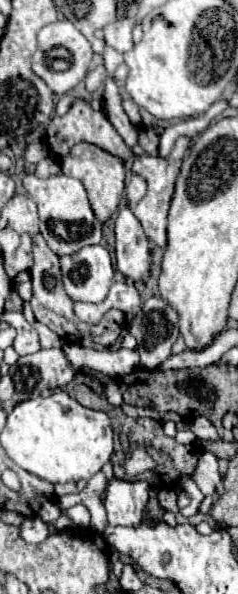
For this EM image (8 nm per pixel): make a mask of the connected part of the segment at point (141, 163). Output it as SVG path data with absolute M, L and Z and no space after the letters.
M181 136L181 138L177 138L177 142L175 142L175 146L173 146L173 150L171 150L171 154L167 158L161 158L161 156L141 156L141 158L133 160L133 166L131 166L131 172L139 174L141 178L145 178L147 186L149 186L147 194L143 196L143 200L137 202L133 212L139 218L147 238L155 246L159 246L159 248L167 246L167 214L169 214L173 192L175 192L175 180L177 180L177 174L179 174L185 150L189 148L189 142L191 142L189 138Z

